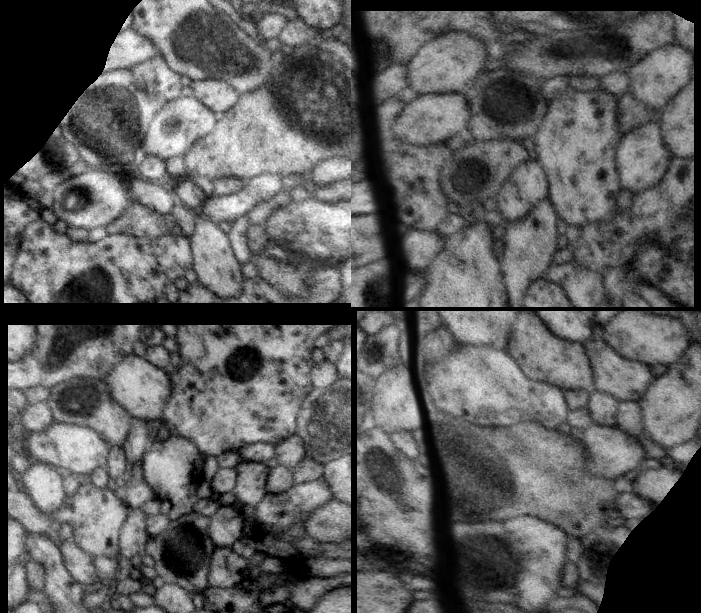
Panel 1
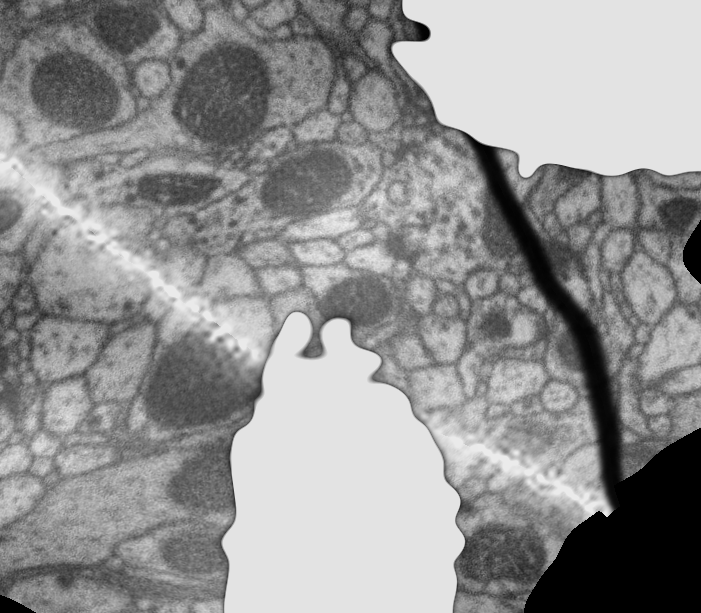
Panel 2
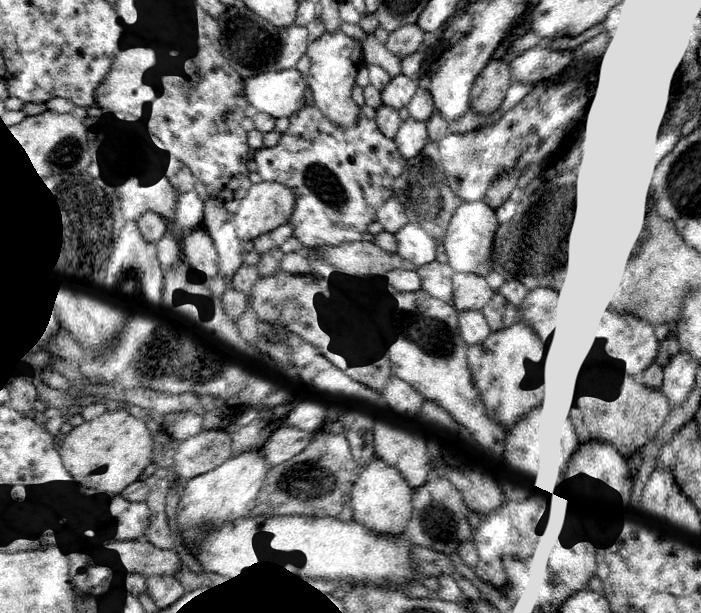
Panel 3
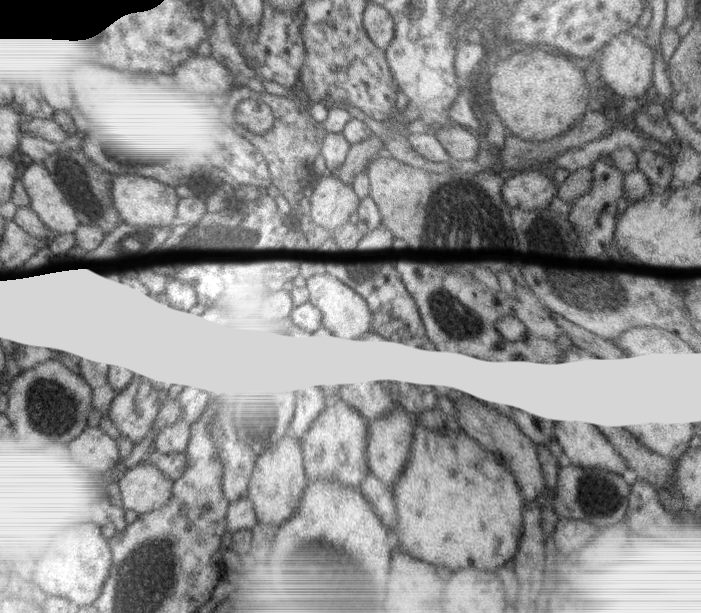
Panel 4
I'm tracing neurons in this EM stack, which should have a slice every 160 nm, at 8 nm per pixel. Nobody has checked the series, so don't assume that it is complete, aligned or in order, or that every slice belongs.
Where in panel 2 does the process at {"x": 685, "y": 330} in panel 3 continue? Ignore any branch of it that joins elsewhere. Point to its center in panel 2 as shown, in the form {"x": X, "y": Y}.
{"x": 14, "y": 496}

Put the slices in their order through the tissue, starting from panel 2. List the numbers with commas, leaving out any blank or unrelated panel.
2, 4, 1, 3

